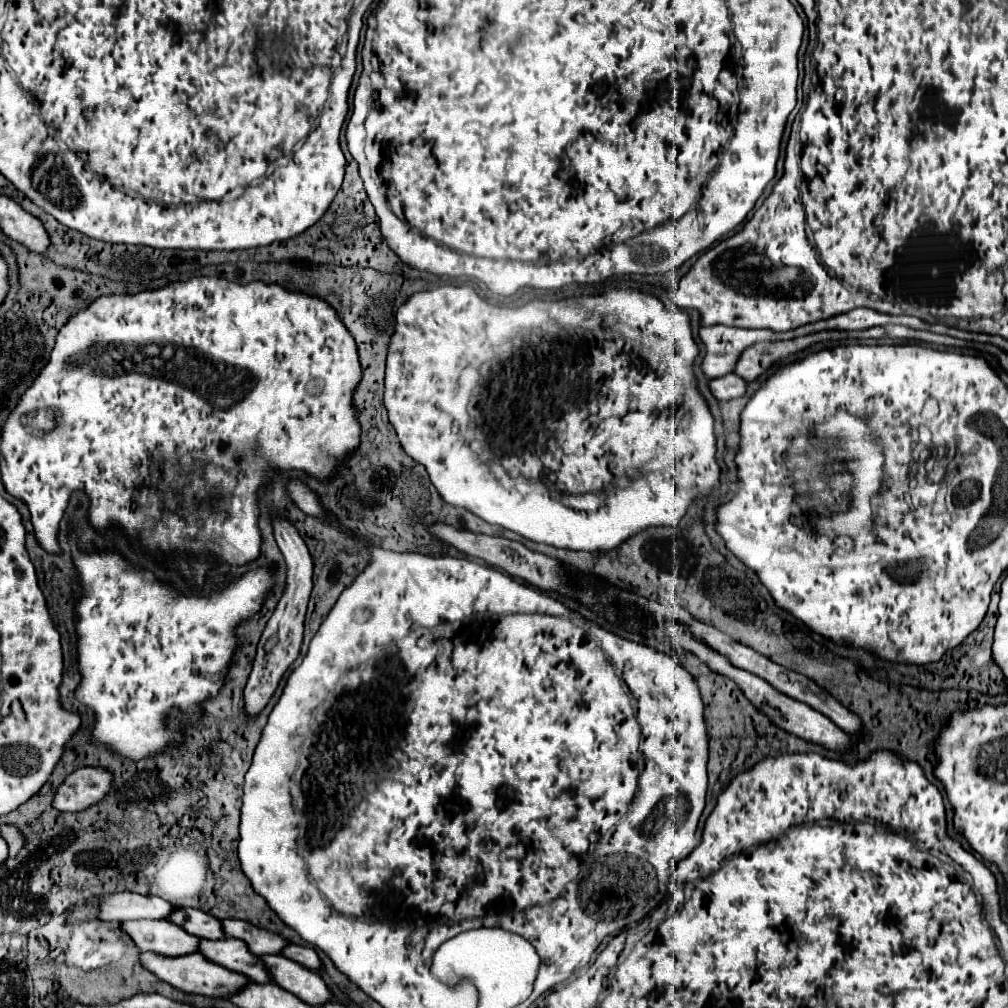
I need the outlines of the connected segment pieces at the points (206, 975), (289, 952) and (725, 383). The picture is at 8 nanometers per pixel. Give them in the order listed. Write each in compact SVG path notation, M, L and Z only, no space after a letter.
M146 952L142 954L142 964L146 964L146 968L150 968L150 972L154 972L160 980L174 984L174 988L182 988L184 992L194 992L194 994L204 994L204 996L232 996L250 984L250 980L244 974L222 968L220 964L210 962L200 952L196 952L194 956L180 956L178 960L162 960L160 956L150 956Z
M288 944L282 952L282 956L296 960L298 964L302 964L308 970L320 970L322 968L322 960L318 958L314 948L306 948L306 946L298 946L298 944Z
M736 374L714 378L710 382L710 390L720 402L722 400L734 400L734 398L740 398L746 394L746 380L736 376Z

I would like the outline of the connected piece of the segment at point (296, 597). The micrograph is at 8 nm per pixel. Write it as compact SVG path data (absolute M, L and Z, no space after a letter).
M276 520L274 534L276 534L278 548L284 554L284 560L288 566L288 576L286 576L286 590L284 590L272 618L268 620L260 642L258 642L254 668L250 672L250 678L248 678L248 684L244 690L246 712L250 716L256 716L266 706L266 702L278 688L278 682L282 680L284 672L298 658L300 644L302 644L302 632L304 632L306 606L308 606L308 598L310 598L310 590L312 590L312 558L308 554L304 540L298 536L296 528L292 528L292 524L288 520Z

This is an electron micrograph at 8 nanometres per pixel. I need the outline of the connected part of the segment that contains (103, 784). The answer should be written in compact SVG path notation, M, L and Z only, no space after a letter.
M78 768L58 788L54 808L60 812L82 812L102 802L114 786L114 776L106 768Z

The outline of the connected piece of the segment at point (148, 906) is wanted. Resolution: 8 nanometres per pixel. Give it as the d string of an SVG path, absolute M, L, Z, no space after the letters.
M118 892L100 896L100 916L106 922L122 920L166 920L176 908L156 896L142 896L134 892Z

